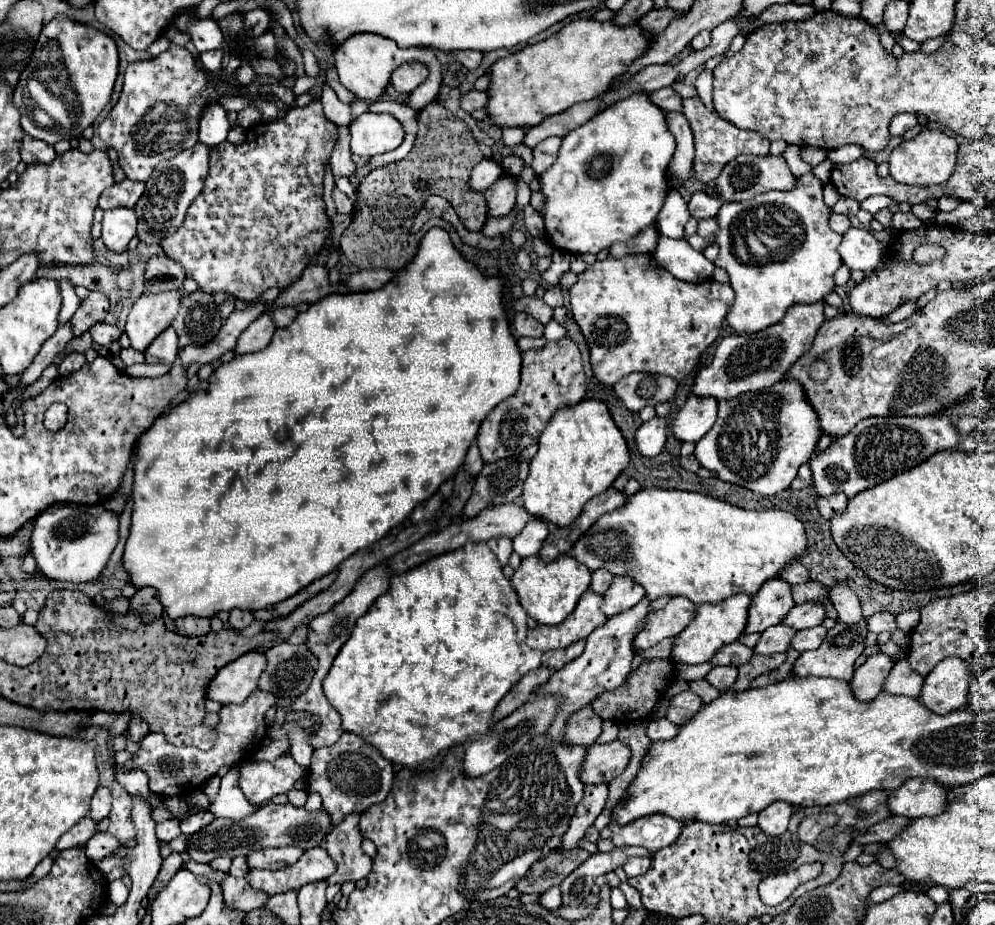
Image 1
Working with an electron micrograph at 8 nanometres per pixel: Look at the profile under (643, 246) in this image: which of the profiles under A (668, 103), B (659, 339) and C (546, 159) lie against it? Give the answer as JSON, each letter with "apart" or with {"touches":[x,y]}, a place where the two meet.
{"A":"apart","B":{"touches":[629,254]},"C":"apart"}

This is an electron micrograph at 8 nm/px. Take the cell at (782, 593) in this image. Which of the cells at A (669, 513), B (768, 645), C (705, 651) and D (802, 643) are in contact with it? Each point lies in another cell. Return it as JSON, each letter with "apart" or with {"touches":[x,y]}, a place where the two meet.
{"A":{"touches":[763,583]},"B":{"touches":[770,627]},"C":{"touches":[747,614]},"D":"apart"}

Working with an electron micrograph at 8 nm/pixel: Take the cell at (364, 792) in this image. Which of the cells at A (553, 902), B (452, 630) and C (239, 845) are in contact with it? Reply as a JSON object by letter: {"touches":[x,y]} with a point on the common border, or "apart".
{"A":"apart","B":{"touches":[370,744]},"C":{"touches":[328,816]}}

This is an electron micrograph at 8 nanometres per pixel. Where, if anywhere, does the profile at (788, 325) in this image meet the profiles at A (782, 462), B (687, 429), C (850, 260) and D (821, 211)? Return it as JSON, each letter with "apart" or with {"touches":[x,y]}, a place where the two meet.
{"A":{"touches":[752,391]},"B":{"touches":[705,396]},"C":"apart","D":{"touches":[781,318]}}

